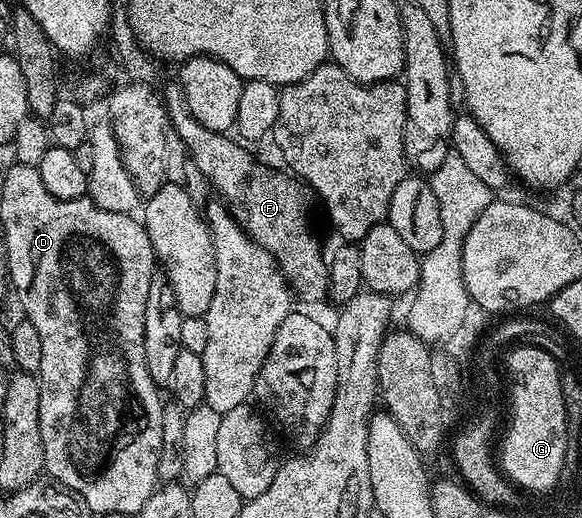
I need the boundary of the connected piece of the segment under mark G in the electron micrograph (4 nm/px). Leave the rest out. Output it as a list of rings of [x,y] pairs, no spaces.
[[[518,343],[509,350],[510,358],[506,361],[506,369],[510,372],[510,405],[508,401],[508,417],[510,413],[510,426],[506,429],[506,438],[501,438],[500,449],[502,445],[502,459],[500,455],[500,469],[503,474],[519,490],[523,490],[525,485],[534,485],[534,489],[546,489],[546,485],[554,485],[554,477],[558,477],[558,469],[562,465],[562,449],[566,449],[566,441],[562,441],[562,429],[566,429],[566,425],[562,425],[562,393],[558,393],[558,379],[563,374],[563,370],[558,367],[558,361],[546,349],[537,349],[534,345],[526,345],[527,343]]]

